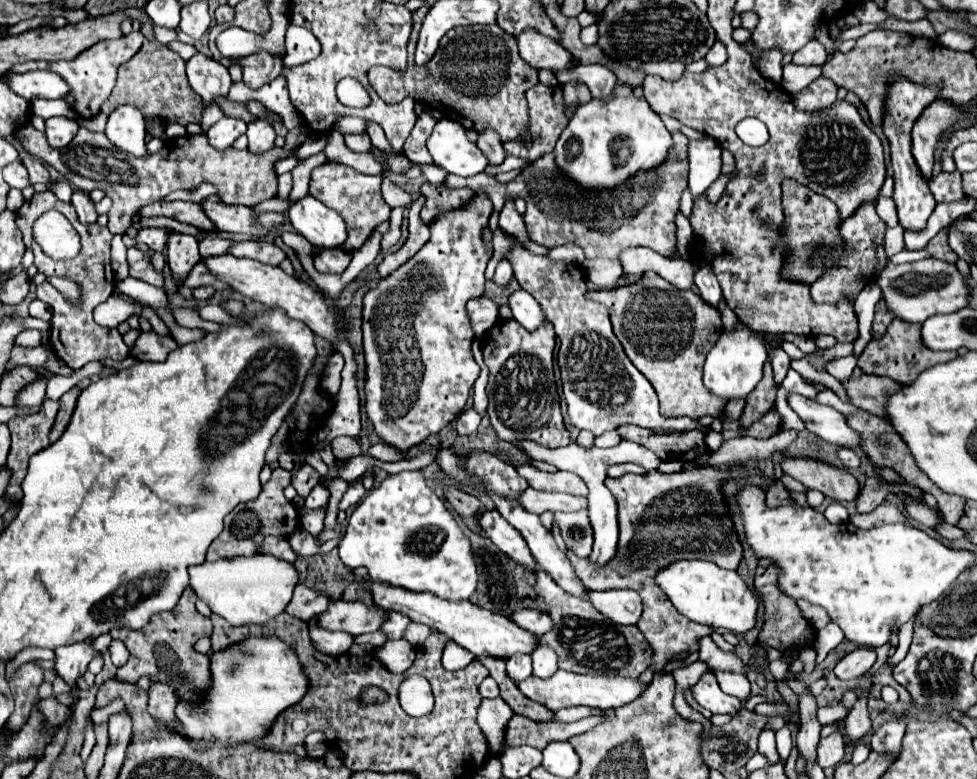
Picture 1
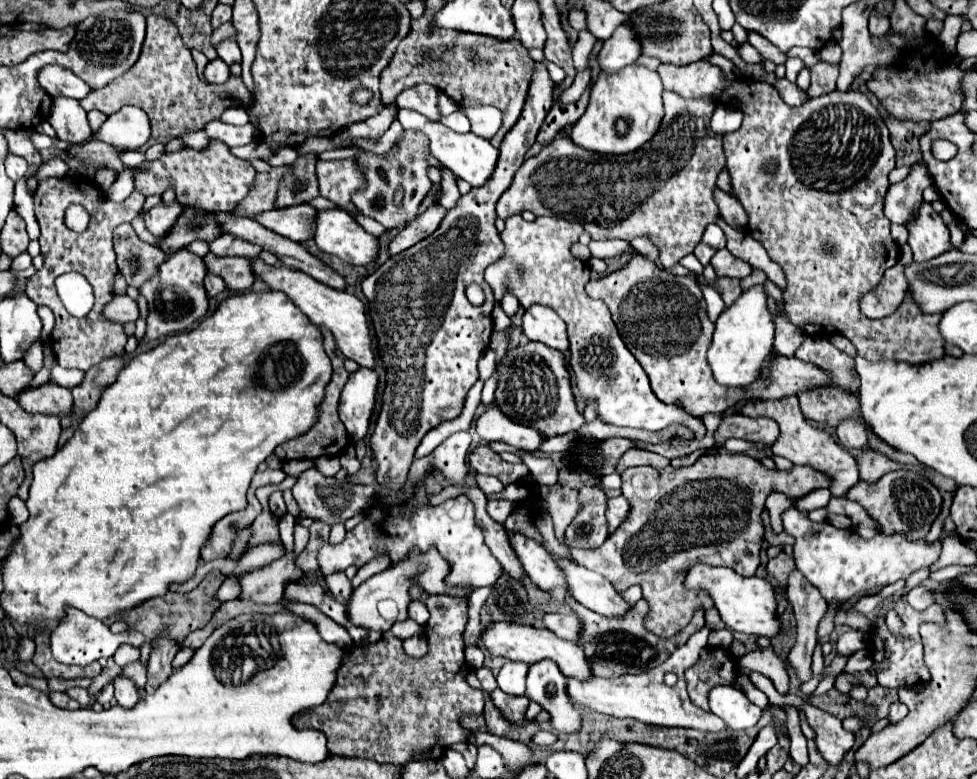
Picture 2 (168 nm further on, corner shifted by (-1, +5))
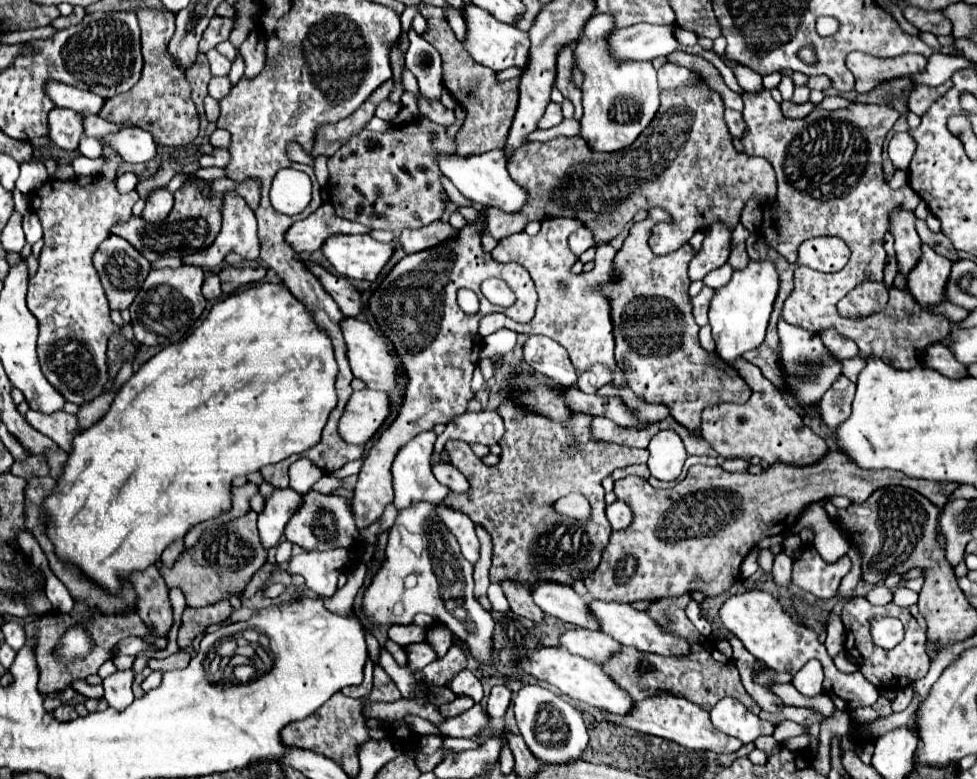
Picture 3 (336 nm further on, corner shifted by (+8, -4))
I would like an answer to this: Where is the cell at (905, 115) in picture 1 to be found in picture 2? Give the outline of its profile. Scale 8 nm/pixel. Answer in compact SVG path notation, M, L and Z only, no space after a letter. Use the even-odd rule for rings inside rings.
M922 202L910 222L906 222L908 244L914 252L916 262L924 262L950 250L950 232L942 218L934 212L930 202Z

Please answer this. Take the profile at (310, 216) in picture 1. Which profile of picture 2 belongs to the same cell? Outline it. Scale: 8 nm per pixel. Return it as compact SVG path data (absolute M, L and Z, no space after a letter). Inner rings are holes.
M318 210L314 216L314 242L320 250L362 266L376 258L378 238L368 234L354 218L340 210Z

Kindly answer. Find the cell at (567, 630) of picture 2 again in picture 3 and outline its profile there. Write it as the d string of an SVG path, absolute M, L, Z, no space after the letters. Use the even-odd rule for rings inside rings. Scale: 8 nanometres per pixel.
M573 629L561 635L561 647L565 647L573 655L581 655L591 659L599 665L607 663L615 653L621 651L621 643L601 631L587 631L587 629Z

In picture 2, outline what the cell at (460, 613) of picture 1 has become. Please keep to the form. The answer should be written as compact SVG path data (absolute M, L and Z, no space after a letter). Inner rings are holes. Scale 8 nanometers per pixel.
M492 622L488 626L488 630L484 630L480 634L480 646L488 648L488 652L492 656L504 656L508 660L520 660L526 664L534 664L544 658L554 660L560 666L564 676L574 676L574 678L588 678L590 676L588 660L584 658L584 652L580 650L580 646L558 638L556 634L552 634L546 628L534 628L534 626L516 624L516 622Z

